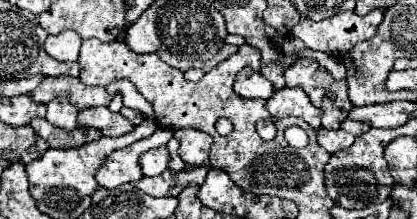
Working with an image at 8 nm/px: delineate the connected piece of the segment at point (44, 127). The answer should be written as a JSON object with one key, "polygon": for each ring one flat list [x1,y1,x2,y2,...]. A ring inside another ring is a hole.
{"polygon":[[35,118,31,122,33,130,45,138,45,142,51,146,51,148,77,148,81,144,87,144,87,142,93,142,93,140,99,140,103,134,99,130,89,130,89,128,79,128,79,130,61,130,59,126,53,126,51,122,47,122,45,118],[77,132,83,132,83,136,77,136]]}

